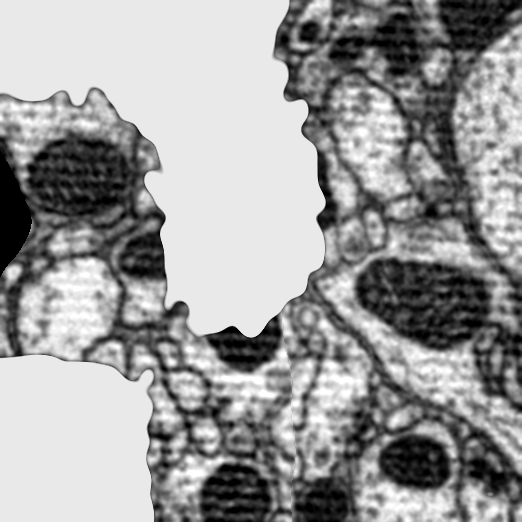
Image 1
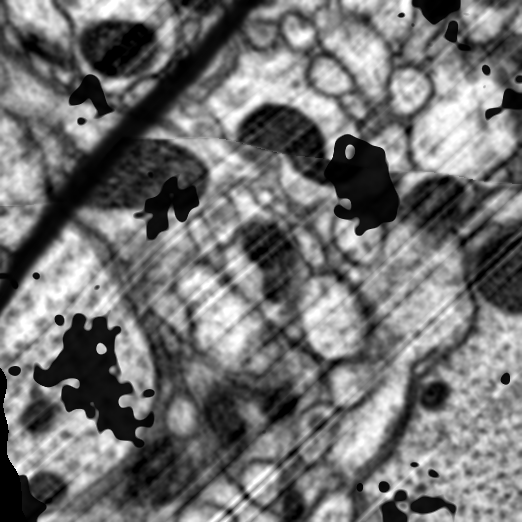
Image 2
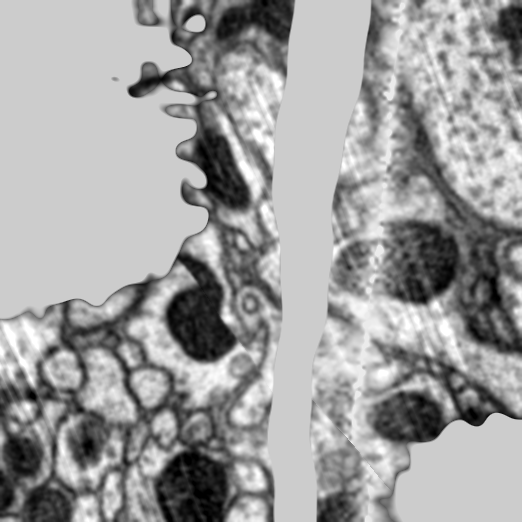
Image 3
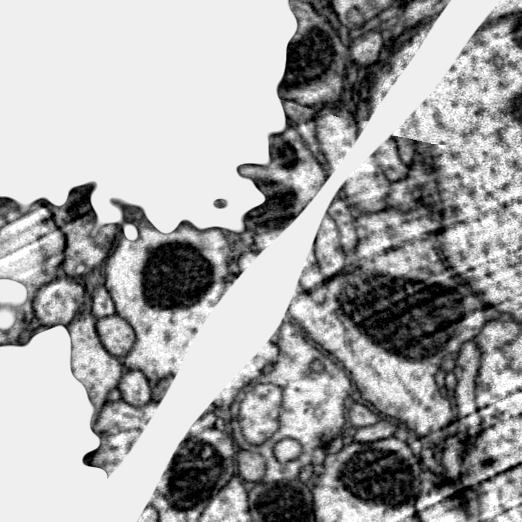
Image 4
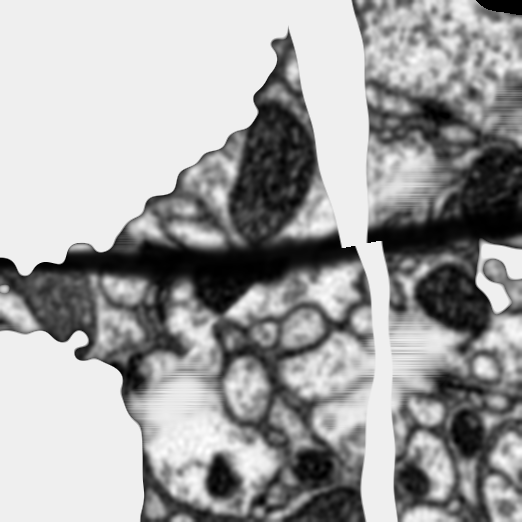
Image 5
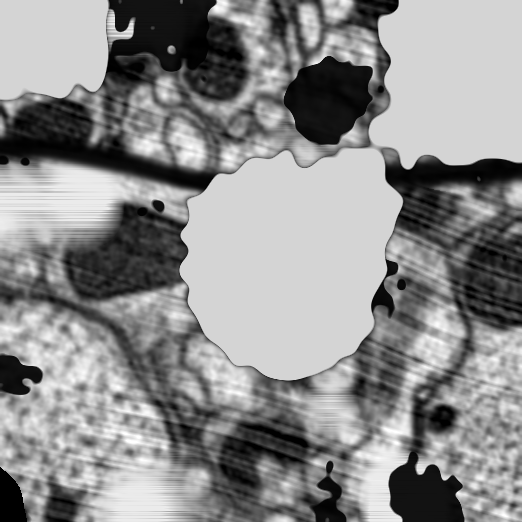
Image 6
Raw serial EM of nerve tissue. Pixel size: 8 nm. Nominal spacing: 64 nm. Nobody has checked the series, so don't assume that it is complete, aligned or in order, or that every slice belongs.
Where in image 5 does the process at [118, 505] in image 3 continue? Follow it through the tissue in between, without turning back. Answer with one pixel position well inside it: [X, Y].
[426, 411]

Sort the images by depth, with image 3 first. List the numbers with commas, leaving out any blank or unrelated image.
3, 1, 2, 6, 4, 5

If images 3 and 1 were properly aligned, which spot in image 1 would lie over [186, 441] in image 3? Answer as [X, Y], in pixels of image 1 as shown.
[231, 450]

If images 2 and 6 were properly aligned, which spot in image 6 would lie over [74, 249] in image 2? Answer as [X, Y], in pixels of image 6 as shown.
[82, 341]

